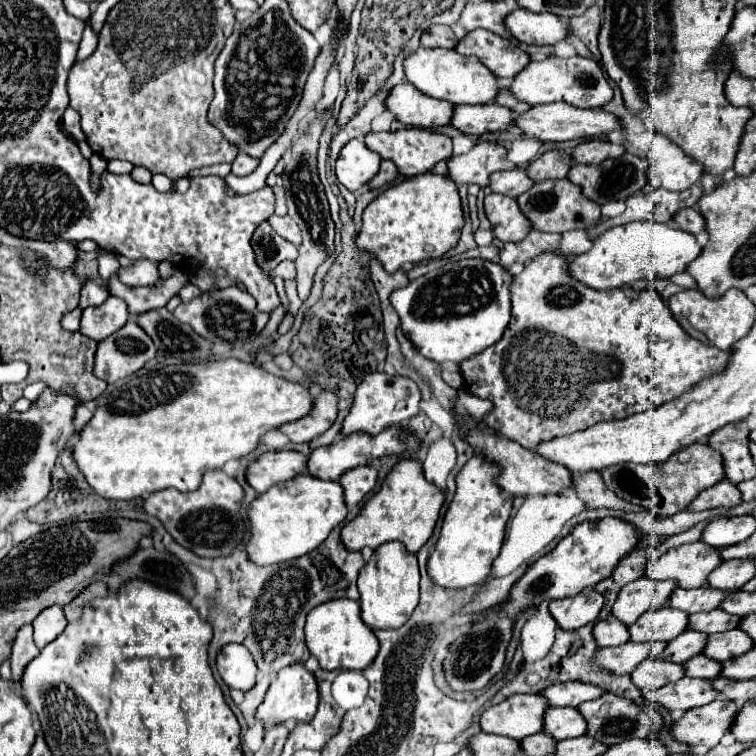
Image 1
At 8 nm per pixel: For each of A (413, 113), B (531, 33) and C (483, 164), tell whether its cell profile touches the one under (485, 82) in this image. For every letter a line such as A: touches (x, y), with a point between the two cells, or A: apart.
A: touches (429, 94)
B: apart
C: apart

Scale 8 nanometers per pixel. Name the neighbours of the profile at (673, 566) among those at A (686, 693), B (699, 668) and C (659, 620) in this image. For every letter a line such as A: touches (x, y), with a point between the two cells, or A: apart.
A: apart
B: apart
C: apart

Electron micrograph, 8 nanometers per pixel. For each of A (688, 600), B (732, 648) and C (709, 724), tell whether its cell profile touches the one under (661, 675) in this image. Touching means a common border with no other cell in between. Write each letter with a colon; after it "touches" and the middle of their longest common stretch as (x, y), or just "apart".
A: apart
B: apart
C: apart

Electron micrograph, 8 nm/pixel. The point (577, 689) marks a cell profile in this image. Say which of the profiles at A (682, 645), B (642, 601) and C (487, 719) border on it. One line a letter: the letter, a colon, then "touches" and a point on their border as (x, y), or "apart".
A: apart
B: apart
C: touches (543, 700)

